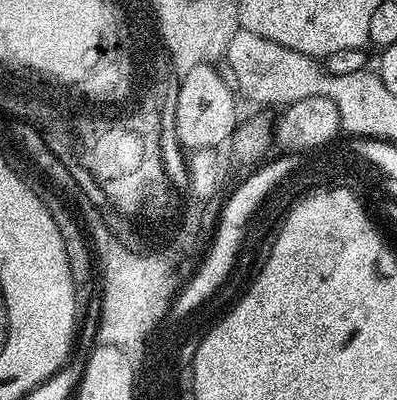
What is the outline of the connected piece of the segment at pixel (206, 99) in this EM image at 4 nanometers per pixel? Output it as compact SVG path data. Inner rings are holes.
M210 63L197 64L179 82L175 129L179 144L189 152L225 146L239 123L234 89L213 67Z

